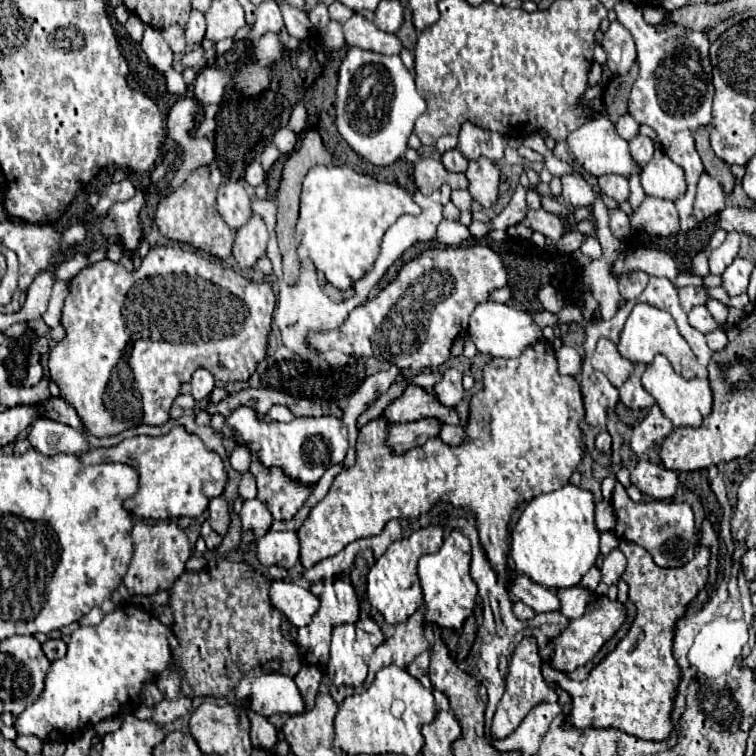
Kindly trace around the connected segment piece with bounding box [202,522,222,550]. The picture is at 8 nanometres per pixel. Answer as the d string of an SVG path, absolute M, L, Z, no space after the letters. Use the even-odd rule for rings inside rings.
M204 522L202 524L202 538L206 540L206 546L208 546L208 550L214 550L218 544L220 544L220 536L210 528L210 524L208 522Z

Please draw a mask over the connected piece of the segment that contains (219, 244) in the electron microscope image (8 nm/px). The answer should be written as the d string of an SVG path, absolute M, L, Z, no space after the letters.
M216 164L204 166L204 174L194 172L178 190L174 190L168 198L162 198L158 204L156 212L156 224L162 232L162 236L178 242L188 242L200 250L206 250L208 254L214 254L218 258L228 258L232 250L232 240L230 240L230 228L226 222L220 218L216 210L216 190L224 182L222 172L218 170Z

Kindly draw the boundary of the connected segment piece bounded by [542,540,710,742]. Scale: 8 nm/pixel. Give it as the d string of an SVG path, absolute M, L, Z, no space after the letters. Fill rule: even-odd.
M622 540L620 550L628 560L622 580L630 586L630 600L638 610L630 632L590 672L584 682L574 681L567 674L550 668L548 662L542 664L542 676L546 678L546 682L557 683L572 696L572 728L616 728L642 740L662 742L668 740L674 730L672 712L682 678L680 666L676 664L676 658L672 654L674 628L676 622L686 614L688 604L708 582L710 548L700 546L694 560L690 560L682 568L656 566L652 562L652 556L634 542Z

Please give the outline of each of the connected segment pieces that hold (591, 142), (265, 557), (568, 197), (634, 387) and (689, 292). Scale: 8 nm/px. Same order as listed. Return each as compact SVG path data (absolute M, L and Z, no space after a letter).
M598 118L598 120L590 120L586 124L582 124L576 132L572 132L568 136L568 148L572 152L572 156L594 176L602 176L602 174L620 174L620 176L632 176L632 174L640 174L640 166L636 166L636 162L632 162L632 154L628 150L628 142L624 138L620 138L616 134L616 126L608 120L608 118Z
M266 532L256 540L256 556L262 566L292 568L298 562L300 544L296 532Z
M564 174L562 180L562 198L568 206L592 206L596 196L590 184L578 174Z
M636 364L636 370L630 374L630 378L620 386L620 402L628 408L650 408L656 400L644 390L640 376L644 372L644 364Z
M686 286L686 288L680 288L678 292L680 292L680 304L684 310L690 310L698 304L706 304L710 300L706 286Z

